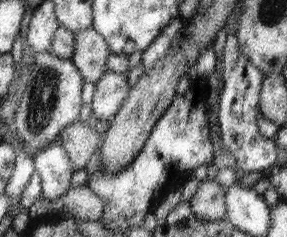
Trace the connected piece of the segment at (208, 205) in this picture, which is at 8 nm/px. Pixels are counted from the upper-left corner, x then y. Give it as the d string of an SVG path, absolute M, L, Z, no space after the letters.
M205 179L200 182L199 189L195 191L193 199L189 201L197 218L203 221L226 219L225 191L226 188L215 180Z

